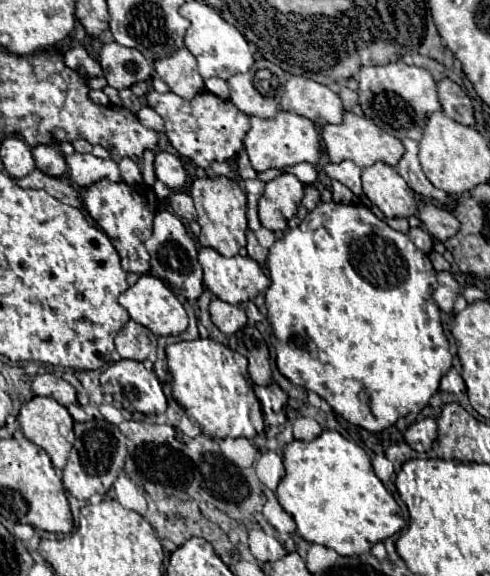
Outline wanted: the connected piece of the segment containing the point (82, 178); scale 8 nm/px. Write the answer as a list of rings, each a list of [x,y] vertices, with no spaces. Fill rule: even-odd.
[[[62,154],[64,162],[68,166],[68,176],[74,184],[88,188],[90,184],[108,178],[112,182],[120,180],[120,172],[118,172],[118,164],[114,160],[104,160],[104,158],[96,158],[92,154]]]

